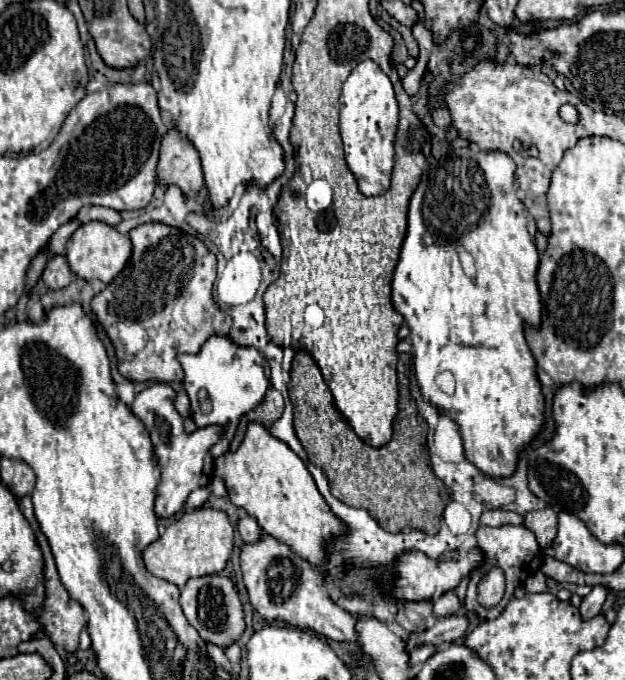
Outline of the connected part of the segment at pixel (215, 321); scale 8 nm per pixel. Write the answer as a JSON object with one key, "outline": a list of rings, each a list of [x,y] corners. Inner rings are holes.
{"outline":[[[143,223],[131,229],[129,237],[133,241],[129,263],[99,295],[91,299],[91,309],[115,345],[119,359],[117,367],[125,379],[135,383],[181,383],[183,369],[177,355],[197,353],[211,335],[227,335],[233,325],[231,315],[221,311],[213,299],[217,259],[201,239],[165,223]],[[179,313],[185,315],[185,327],[179,327]],[[119,321],[135,321],[147,331],[149,339],[143,351],[127,353],[123,349],[117,335]]]}

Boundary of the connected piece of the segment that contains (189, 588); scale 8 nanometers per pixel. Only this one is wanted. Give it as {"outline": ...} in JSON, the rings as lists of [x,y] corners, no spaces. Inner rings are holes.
{"outline":[[[205,575],[187,581],[187,585],[181,589],[181,607],[187,617],[187,621],[197,629],[197,633],[219,647],[225,647],[239,639],[239,635],[245,629],[243,621],[243,605],[239,599],[239,593],[235,589],[235,583],[229,577],[223,575]]]}

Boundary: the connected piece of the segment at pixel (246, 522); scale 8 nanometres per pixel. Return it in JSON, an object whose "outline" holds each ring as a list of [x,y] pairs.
{"outline":[[[249,515],[239,517],[239,521],[237,521],[237,533],[241,535],[241,539],[245,543],[253,543],[253,541],[257,541],[261,537],[261,529],[259,529],[257,521],[253,517],[249,517]]]}

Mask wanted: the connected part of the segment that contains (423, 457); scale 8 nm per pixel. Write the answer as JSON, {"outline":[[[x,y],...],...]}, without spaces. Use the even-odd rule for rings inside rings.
{"outline":[[[297,351],[291,365],[289,399],[295,411],[297,437],[305,447],[309,461],[319,469],[323,469],[323,473],[331,481],[333,497],[339,497],[339,501],[343,501],[345,505],[367,509],[371,517],[375,517],[379,527],[391,533],[399,533],[407,527],[413,527],[429,535],[437,535],[441,527],[443,509],[447,501],[451,501],[451,493],[443,491],[441,481],[435,477],[429,465],[429,449],[425,439],[429,427],[423,415],[417,411],[417,405],[409,393],[409,365],[411,365],[411,355],[401,353],[397,363],[399,393],[401,393],[399,413],[393,421],[391,443],[379,449],[365,445],[353,433],[347,421],[345,425],[341,423],[341,415],[333,405],[331,391],[325,385],[313,357],[305,351]],[[433,521],[435,521],[435,527],[433,527]]]}

